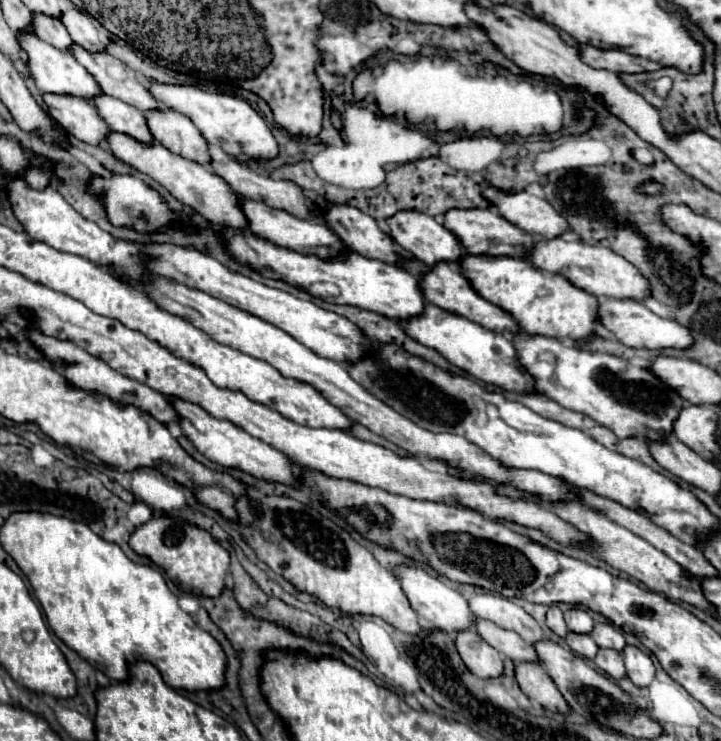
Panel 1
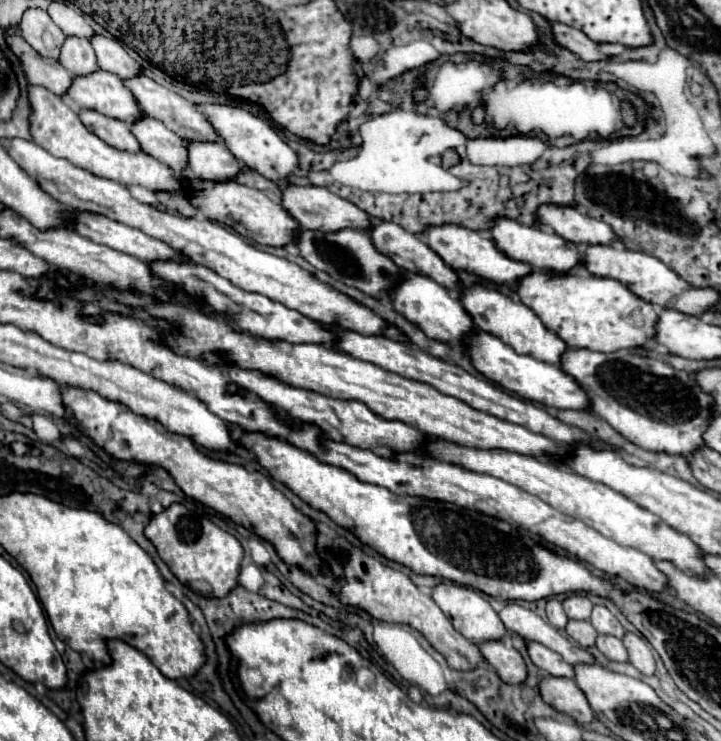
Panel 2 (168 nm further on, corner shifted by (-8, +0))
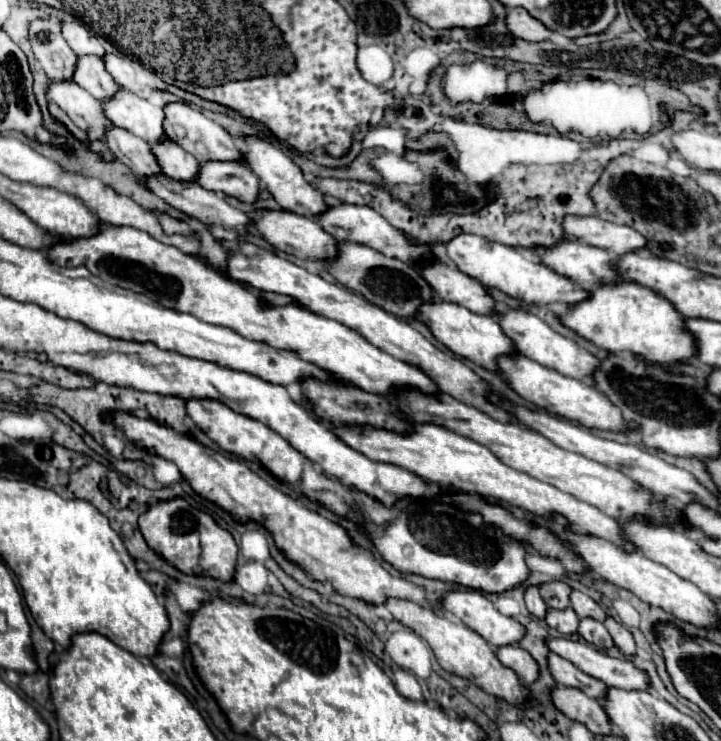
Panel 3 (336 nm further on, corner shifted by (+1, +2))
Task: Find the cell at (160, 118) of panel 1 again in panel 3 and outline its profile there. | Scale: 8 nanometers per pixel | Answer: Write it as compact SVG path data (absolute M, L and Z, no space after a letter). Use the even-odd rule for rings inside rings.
M210 162L200 166L198 184L212 192L222 192L240 202L256 202L262 190L258 176L242 164Z

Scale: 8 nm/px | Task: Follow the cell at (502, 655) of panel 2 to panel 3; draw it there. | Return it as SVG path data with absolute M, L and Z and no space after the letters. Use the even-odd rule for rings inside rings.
M518 644L500 646L496 650L496 656L502 664L506 664L508 668L514 668L524 684L532 684L540 676L540 668L538 668L536 660L524 648L520 648Z

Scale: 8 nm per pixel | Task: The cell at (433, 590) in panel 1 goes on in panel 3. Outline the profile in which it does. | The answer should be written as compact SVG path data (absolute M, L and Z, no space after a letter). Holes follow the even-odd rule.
M480 590L448 592L442 598L442 608L460 618L496 648L518 644L526 634L526 628L520 622L500 614Z

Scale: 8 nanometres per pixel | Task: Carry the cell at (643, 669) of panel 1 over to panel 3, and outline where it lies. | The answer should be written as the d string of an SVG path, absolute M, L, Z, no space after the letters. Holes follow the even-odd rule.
M606 618L604 620L604 626L606 626L606 630L610 632L610 636L612 636L612 640L614 640L614 644L626 654L626 656L632 656L634 652L636 652L636 644L634 644L634 638L632 638L632 634L620 624L620 622L616 622L614 618Z

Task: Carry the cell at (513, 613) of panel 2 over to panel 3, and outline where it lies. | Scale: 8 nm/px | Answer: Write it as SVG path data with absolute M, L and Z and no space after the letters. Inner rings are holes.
M550 638L546 644L550 644L552 652L582 668L582 672L590 672L590 676L606 682L610 688L650 690L650 676L628 658L612 658L586 642L566 638Z

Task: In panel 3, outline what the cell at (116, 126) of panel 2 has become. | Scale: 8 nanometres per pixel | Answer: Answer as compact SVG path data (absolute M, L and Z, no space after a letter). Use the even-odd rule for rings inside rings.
M112 126L104 142L114 152L114 156L120 162L124 162L134 174L146 176L146 178L162 174L158 158L152 152L152 146L146 140L134 136L132 132Z

